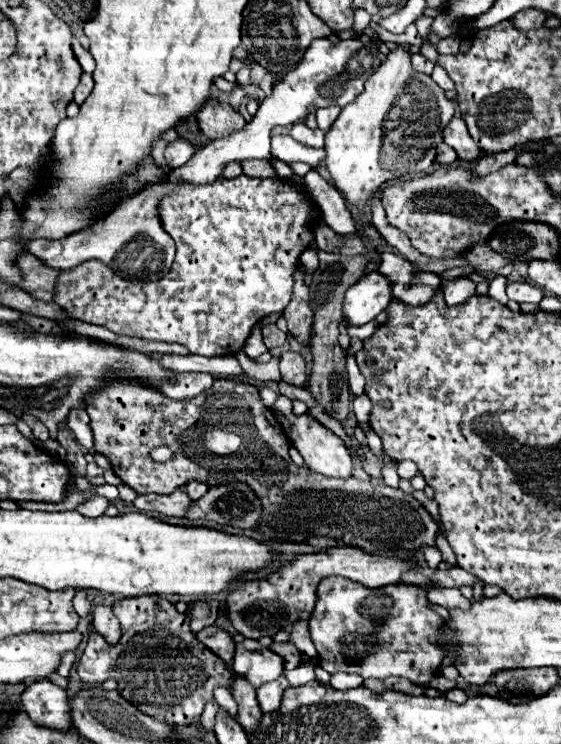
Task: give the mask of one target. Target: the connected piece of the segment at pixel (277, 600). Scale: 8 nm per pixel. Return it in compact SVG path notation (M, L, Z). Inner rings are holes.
M330 548L312 554L296 556L292 562L276 568L266 578L242 580L226 598L226 614L244 638L260 640L264 636L274 638L280 630L290 630L296 620L308 620L316 604L316 588L326 576L344 576L366 588L380 588L400 582L402 572L416 570L412 560L398 560L386 556L374 556L360 548Z

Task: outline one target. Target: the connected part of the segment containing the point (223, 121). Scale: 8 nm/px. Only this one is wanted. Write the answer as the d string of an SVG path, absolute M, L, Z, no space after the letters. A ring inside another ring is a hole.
M208 100L208 104L196 112L196 118L202 134L208 140L224 138L246 126L246 120L230 104L222 104L218 100Z

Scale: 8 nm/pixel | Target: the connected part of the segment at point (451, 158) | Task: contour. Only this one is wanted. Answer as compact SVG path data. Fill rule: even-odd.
M440 142L438 146L436 146L436 162L438 164L444 164L444 166L448 166L448 164L454 164L456 162L456 152L454 152L454 148L450 148L448 144L444 144L444 142Z

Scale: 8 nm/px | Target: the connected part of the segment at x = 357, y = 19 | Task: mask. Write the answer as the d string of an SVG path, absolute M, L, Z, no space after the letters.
M358 10L356 14L354 14L354 24L352 24L352 32L356 34L356 36L360 36L364 30L366 30L366 26L370 24L370 16L364 12L364 10Z

